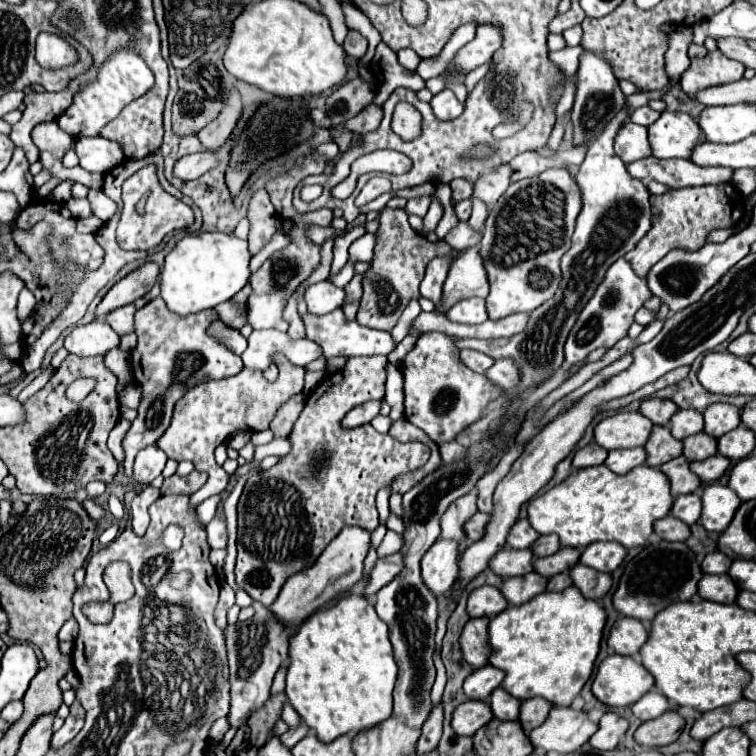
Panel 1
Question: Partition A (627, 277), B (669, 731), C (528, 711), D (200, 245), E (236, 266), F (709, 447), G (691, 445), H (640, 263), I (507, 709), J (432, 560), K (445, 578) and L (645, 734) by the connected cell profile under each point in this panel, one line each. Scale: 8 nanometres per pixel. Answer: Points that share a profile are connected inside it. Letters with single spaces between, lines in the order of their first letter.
A
B L
C
D E
F G
H
I
J K

